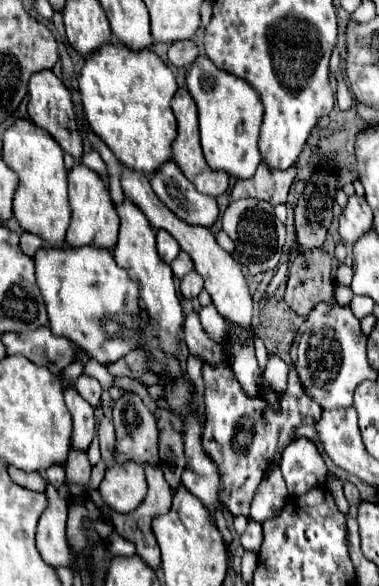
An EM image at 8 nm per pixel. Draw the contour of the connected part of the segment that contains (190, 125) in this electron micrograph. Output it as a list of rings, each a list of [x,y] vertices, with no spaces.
[[[179,86],[173,100],[171,100],[171,108],[173,114],[177,118],[177,138],[171,144],[171,154],[175,164],[181,168],[181,172],[185,174],[187,180],[191,180],[195,184],[195,188],[201,194],[209,194],[209,196],[221,196],[227,188],[229,188],[229,174],[225,174],[223,170],[211,170],[203,158],[201,152],[201,144],[199,144],[199,126],[197,126],[197,106],[193,102],[193,98],[189,96],[189,92],[185,90],[185,86]]]

